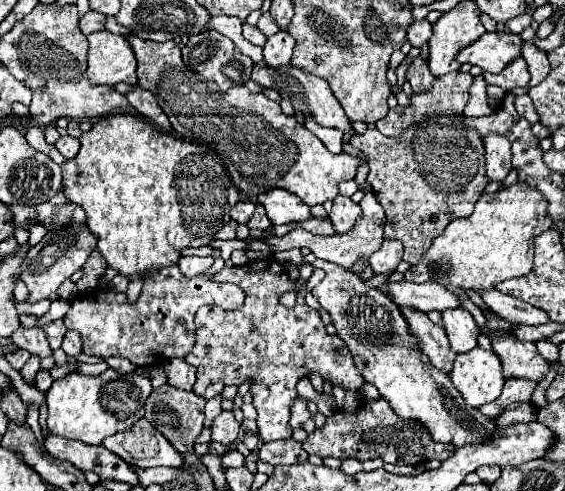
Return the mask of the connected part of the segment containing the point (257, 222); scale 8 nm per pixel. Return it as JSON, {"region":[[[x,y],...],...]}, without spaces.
{"region":[[[258,203],[256,205],[256,213],[252,215],[252,219],[246,223],[250,229],[264,229],[264,231],[272,231],[272,221],[268,219],[268,215],[266,215],[266,211],[264,211],[264,207]]]}

